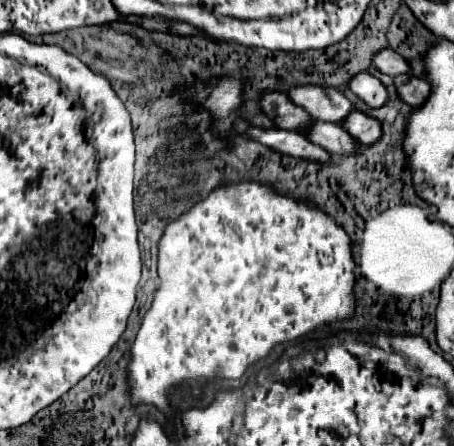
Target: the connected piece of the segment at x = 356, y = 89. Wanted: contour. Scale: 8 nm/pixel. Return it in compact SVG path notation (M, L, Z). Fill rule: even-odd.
M359 73L355 75L349 85L347 85L357 97L361 97L369 107L373 109L379 109L383 107L383 103L387 103L389 99L389 93L387 93L387 87L373 75L369 73Z

